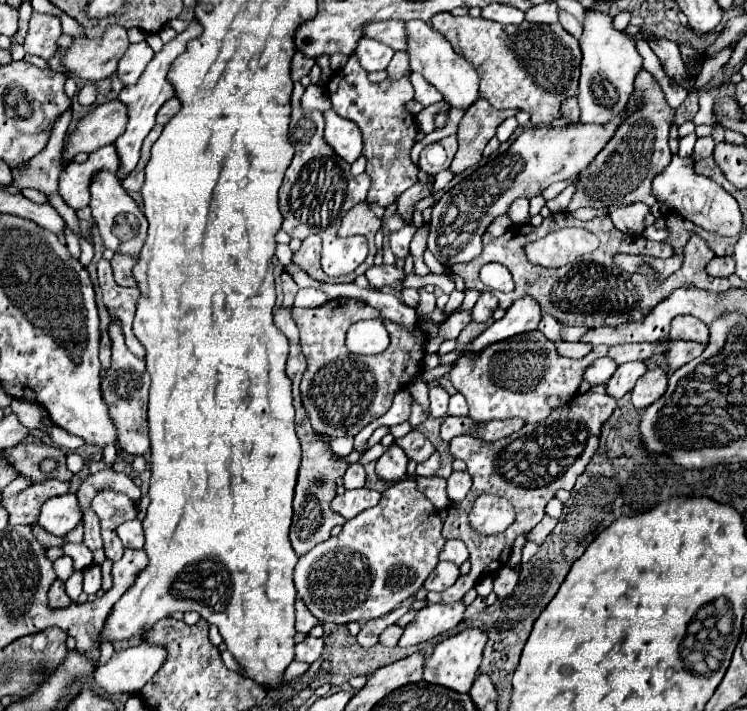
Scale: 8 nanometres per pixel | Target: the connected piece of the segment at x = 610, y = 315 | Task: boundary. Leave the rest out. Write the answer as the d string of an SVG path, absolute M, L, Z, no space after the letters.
M600 215L594 217L592 221L586 221L582 227L590 229L598 239L600 239L600 247L592 253L586 255L584 259L580 259L580 263L570 263L566 267L560 269L546 269L546 267L536 267L532 263L528 263L528 259L524 257L524 245L534 241L544 227L550 227L550 219L544 219L542 227L532 227L532 225L512 225L502 237L490 237L488 233L484 233L482 237L482 253L472 259L470 263L458 263L448 267L448 271L452 275L458 275L464 279L466 289L478 289L478 291L490 291L478 277L478 271L482 265L486 263L500 263L504 267L508 267L508 271L514 277L516 289L512 293L500 293L500 291L492 291L498 299L500 299L500 309L510 309L514 299L520 299L524 295L532 297L540 307L542 307L542 315L552 315L556 317L562 325L580 325L580 327L588 327L588 329L596 329L596 327L616 327L620 323L628 323L628 321L642 321L642 315L646 315L648 311L652 311L660 301L664 301L666 297L670 297L670 293L678 287L698 287L698 289L708 289L712 293L724 293L730 289L730 281L728 279L718 279L718 277L710 277L704 269L706 263L714 257L714 253L710 251L710 247L706 247L706 243L692 235L690 241L686 243L682 255L684 255L684 263L682 267L672 273L662 287L650 291L648 289L648 281L656 278L655 271L650 269L648 265L642 263L636 273L624 273L622 269L618 269L614 265L614 255L618 253L628 253L628 235L620 233L608 215Z

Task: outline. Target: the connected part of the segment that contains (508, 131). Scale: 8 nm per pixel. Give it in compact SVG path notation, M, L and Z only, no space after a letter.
M508 117L506 121L500 123L496 137L500 139L500 143L504 143L504 141L508 141L508 137L510 137L516 129L518 129L518 121L516 121L516 117Z

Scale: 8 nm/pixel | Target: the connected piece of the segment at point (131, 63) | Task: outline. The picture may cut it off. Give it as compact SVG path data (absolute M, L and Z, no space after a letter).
M146 41L130 45L126 49L126 53L122 55L122 59L118 61L118 77L124 85L132 85L140 79L142 71L146 69L146 63L150 63L150 59L154 57L154 51L148 47Z

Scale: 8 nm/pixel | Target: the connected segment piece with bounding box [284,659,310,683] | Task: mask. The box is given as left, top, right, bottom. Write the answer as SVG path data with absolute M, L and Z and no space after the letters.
M294 659L284 673L284 683L289 683L294 677L304 674L309 667L309 664Z

